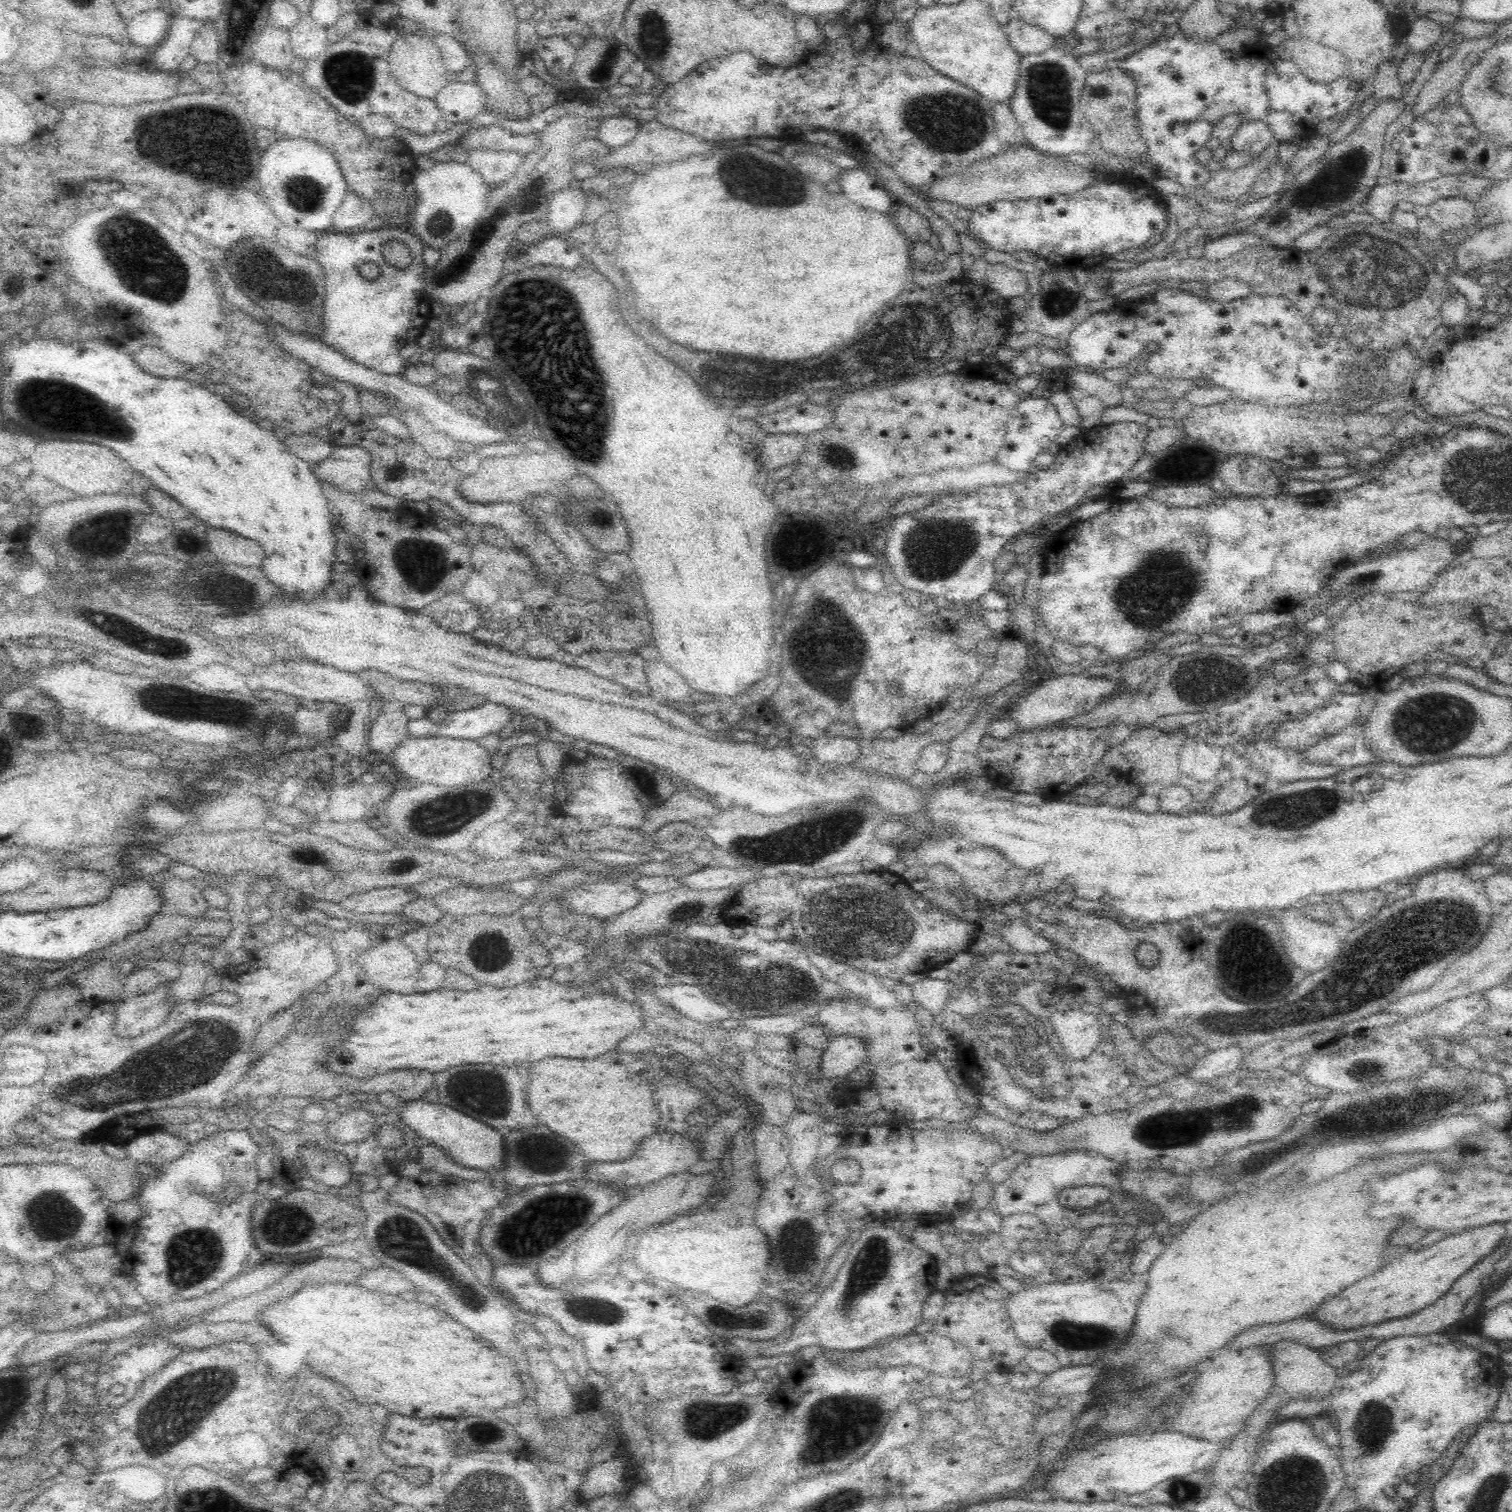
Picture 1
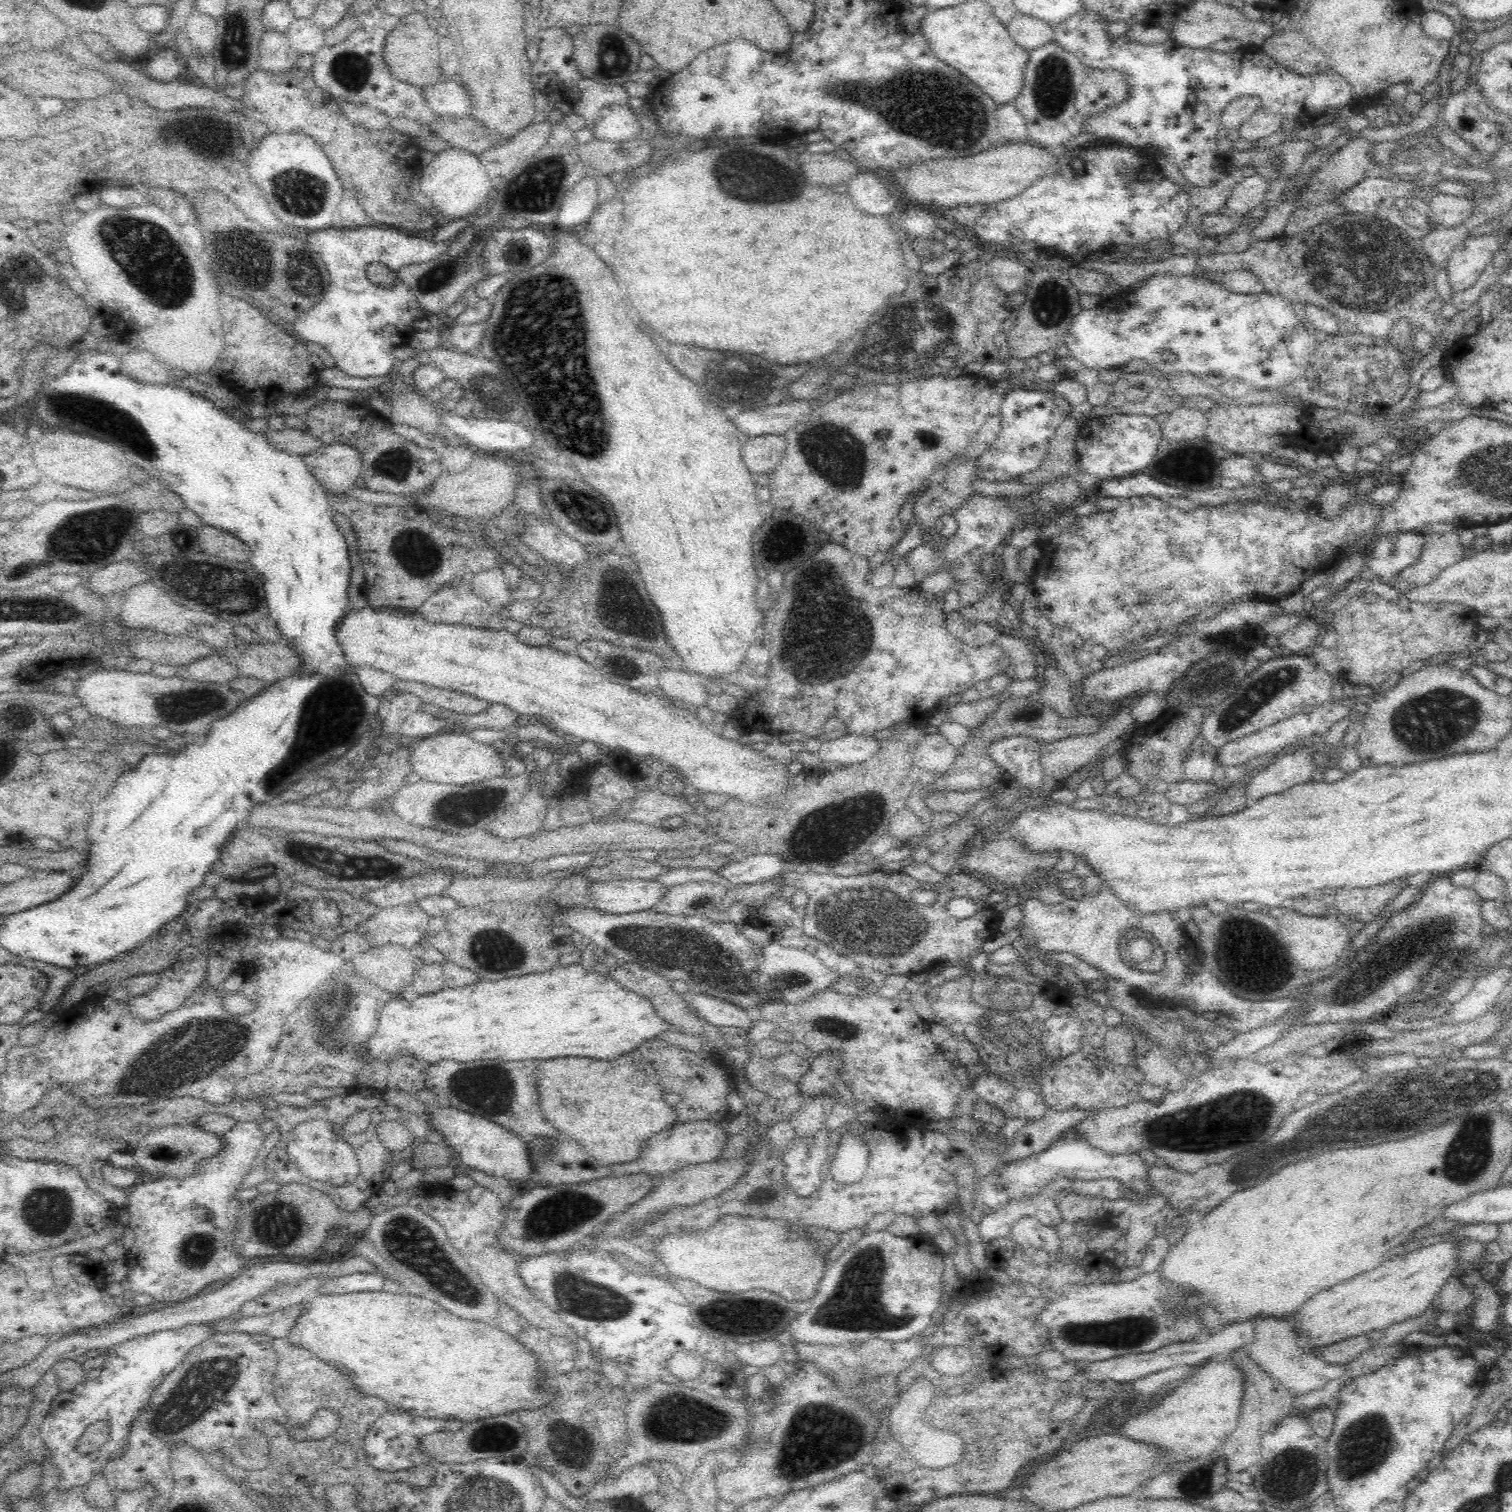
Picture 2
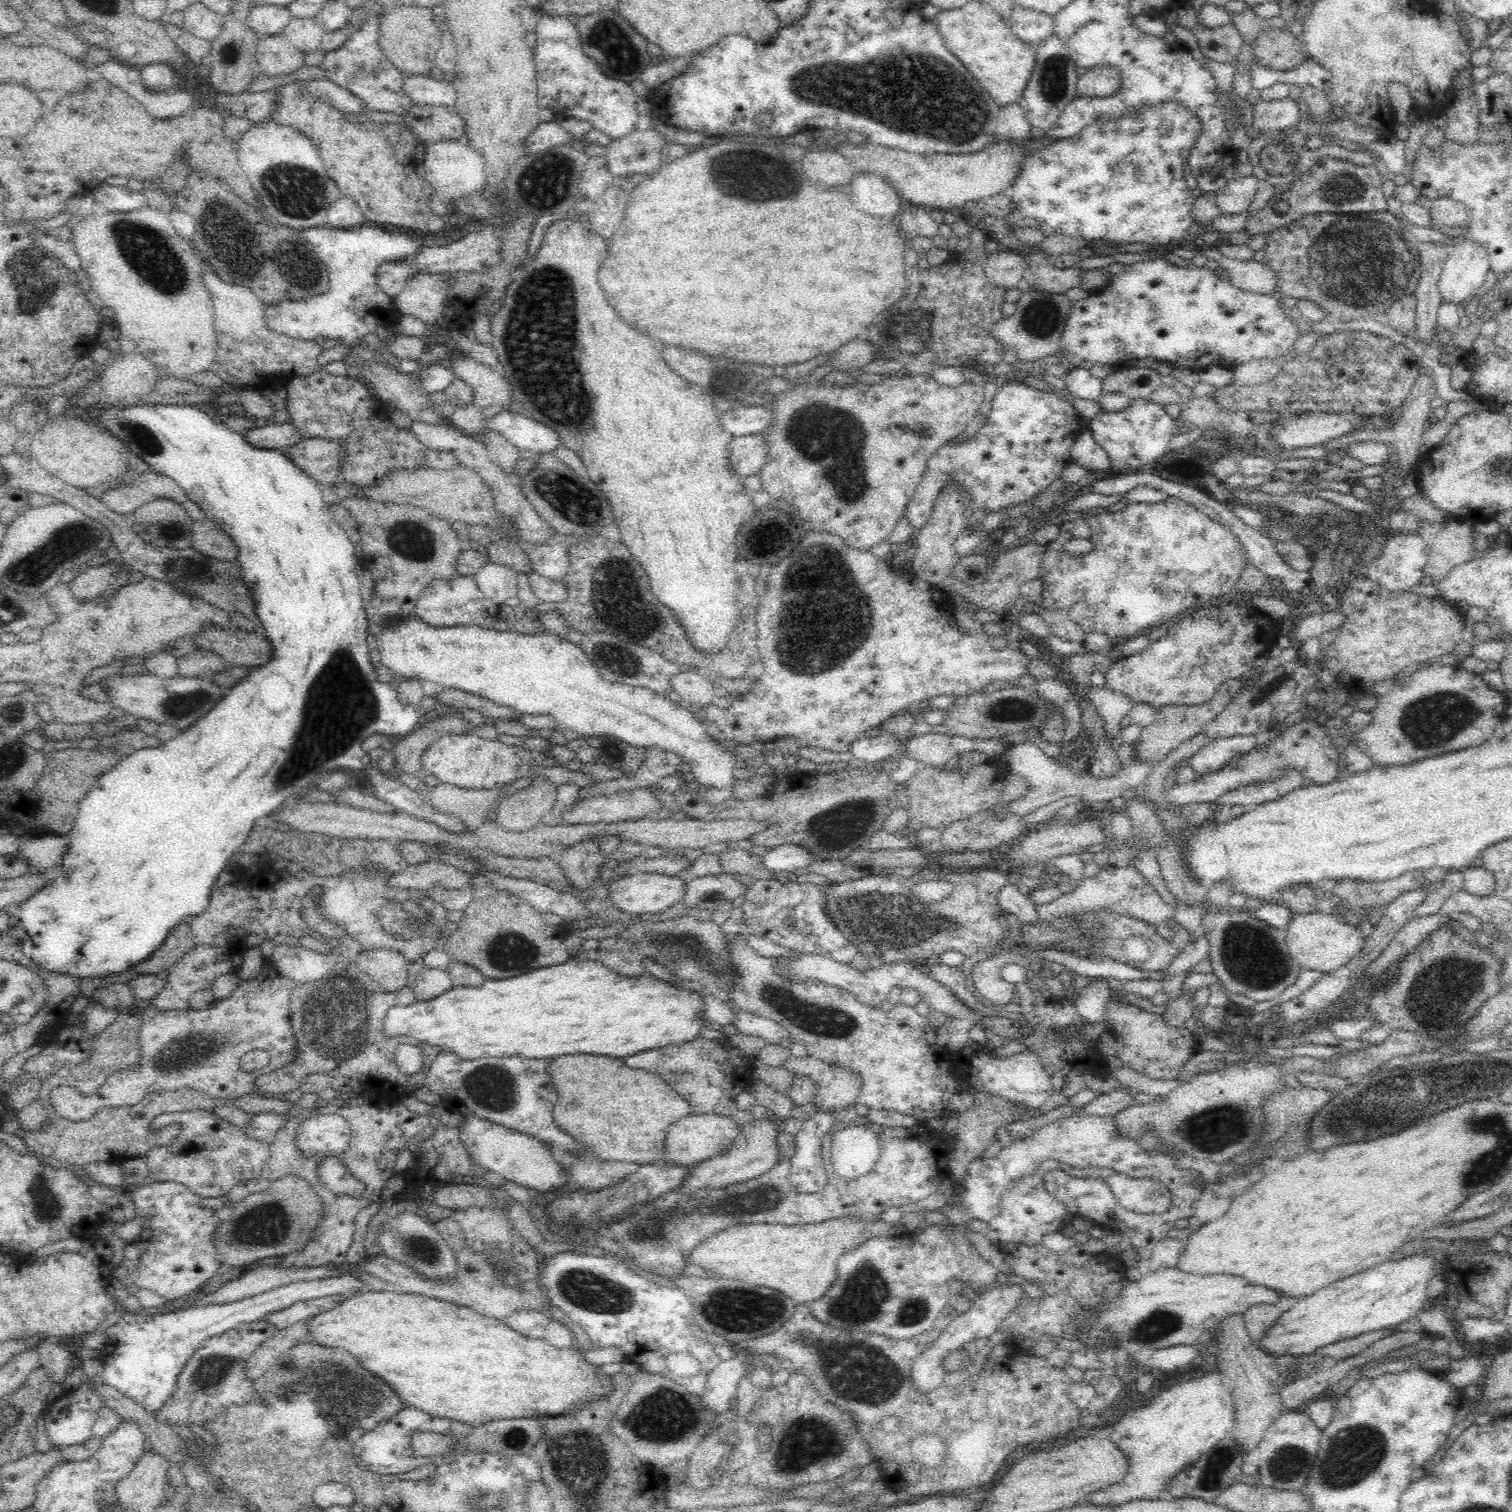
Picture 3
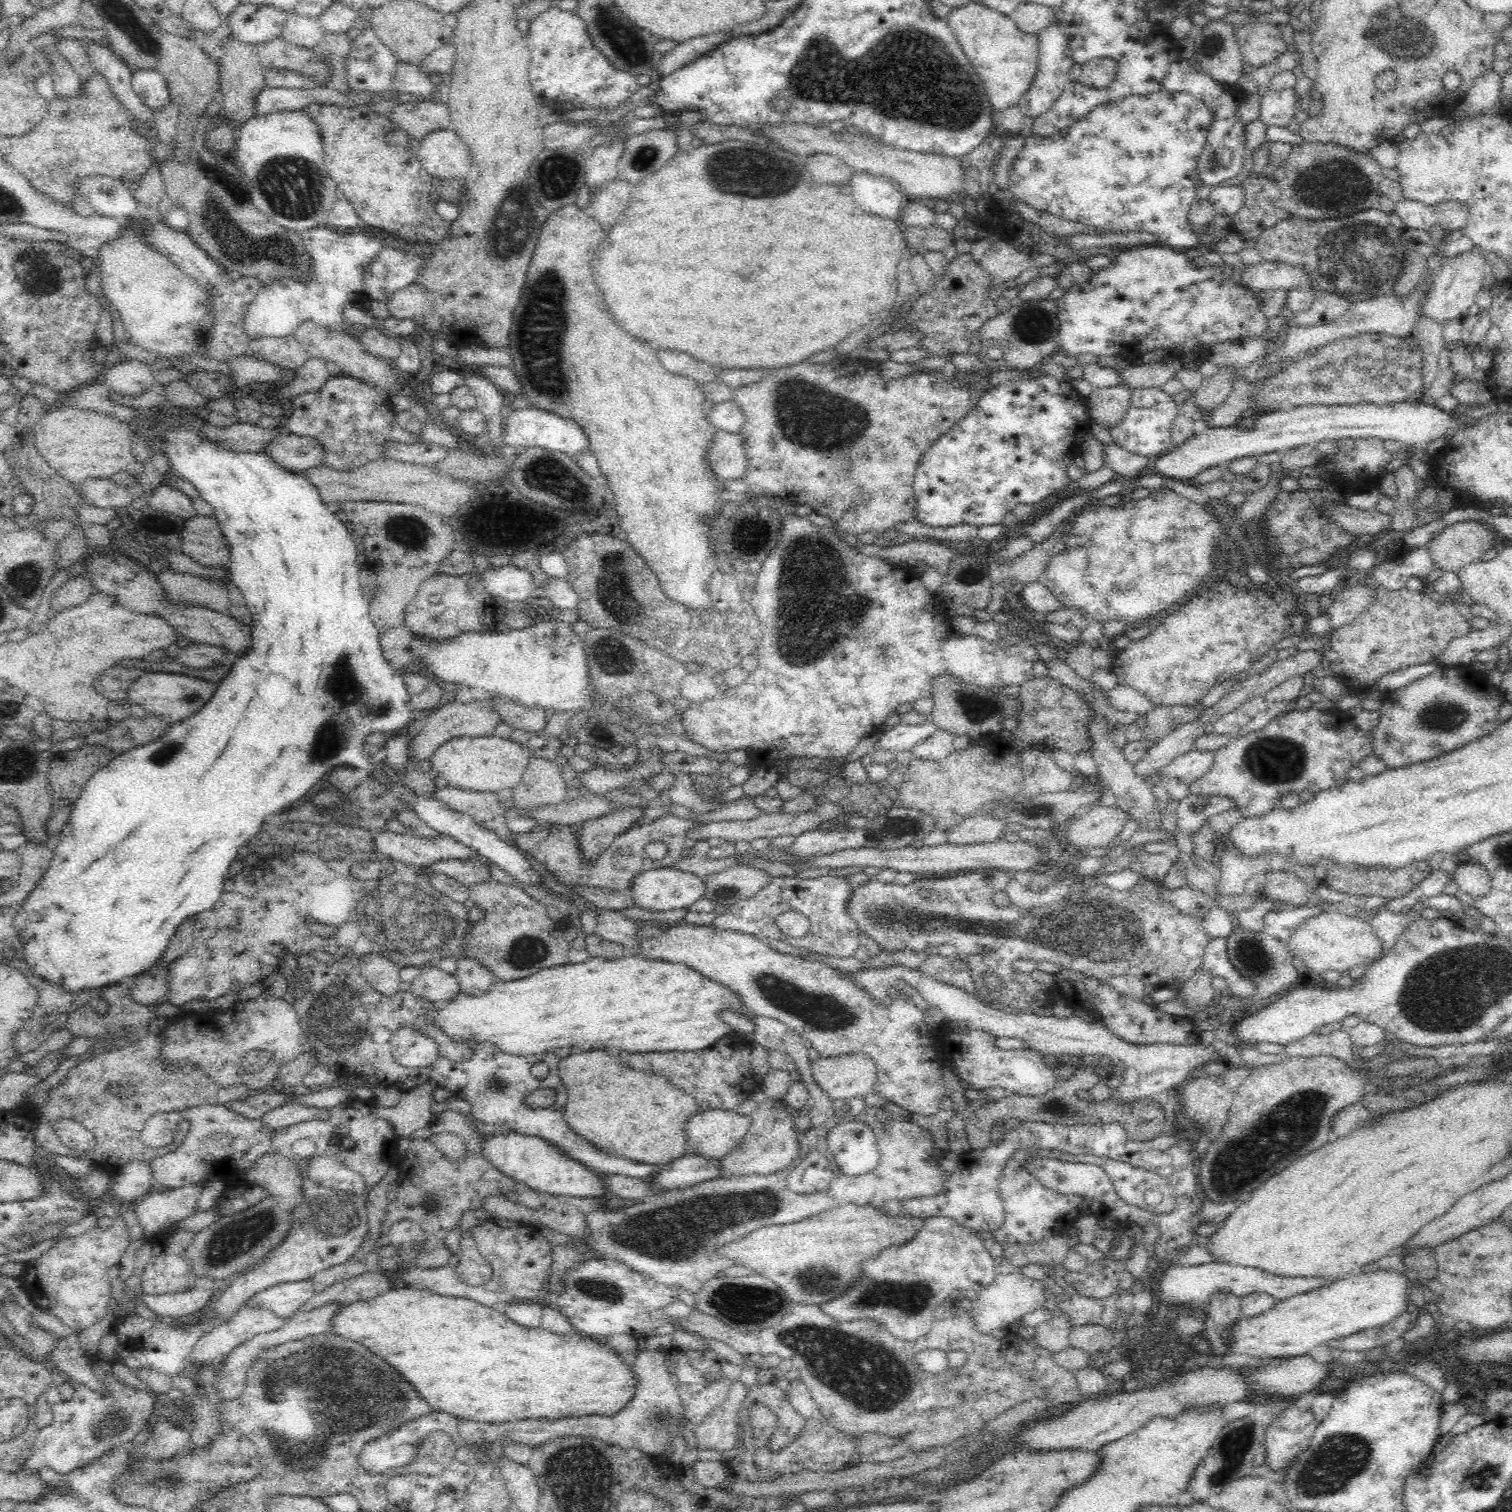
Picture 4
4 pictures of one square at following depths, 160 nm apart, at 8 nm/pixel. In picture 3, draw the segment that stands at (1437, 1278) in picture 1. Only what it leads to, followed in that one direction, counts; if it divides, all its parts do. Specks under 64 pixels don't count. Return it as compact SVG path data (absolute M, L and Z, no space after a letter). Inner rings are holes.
M1428 1254L1410 1255L1402 1259L1402 1264L1394 1262L1388 1266L1382 1262L1322 1287L1312 1296L1296 1300L1291 1310L1283 1312L1280 1320L1265 1332L1261 1350L1275 1356L1308 1356L1320 1346L1408 1322L1427 1302L1428 1282L1438 1275L1436 1265L1435 1258Z

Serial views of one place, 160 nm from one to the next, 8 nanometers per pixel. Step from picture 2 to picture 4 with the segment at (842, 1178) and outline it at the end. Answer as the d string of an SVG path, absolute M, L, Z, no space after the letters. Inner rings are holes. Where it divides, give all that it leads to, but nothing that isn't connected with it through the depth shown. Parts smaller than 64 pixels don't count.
M853 1119L835 1121L827 1134L827 1147L844 1175L866 1175L879 1164L876 1135L866 1123Z

